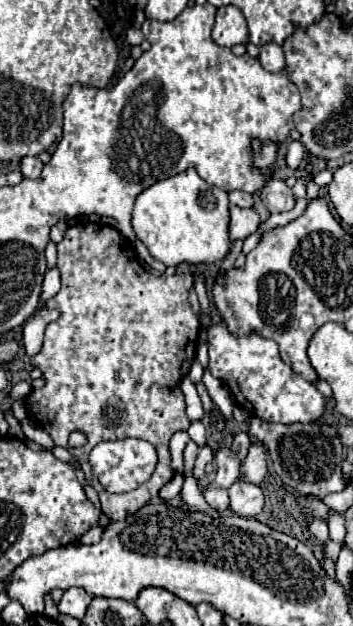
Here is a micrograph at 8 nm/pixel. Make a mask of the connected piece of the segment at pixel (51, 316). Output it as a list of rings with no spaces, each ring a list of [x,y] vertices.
[[[41,308],[23,328],[23,346],[25,346],[25,352],[27,356],[35,356],[41,346],[43,346],[43,330],[45,330],[45,324],[55,320],[57,318],[57,312],[55,310],[47,310],[47,308]]]

